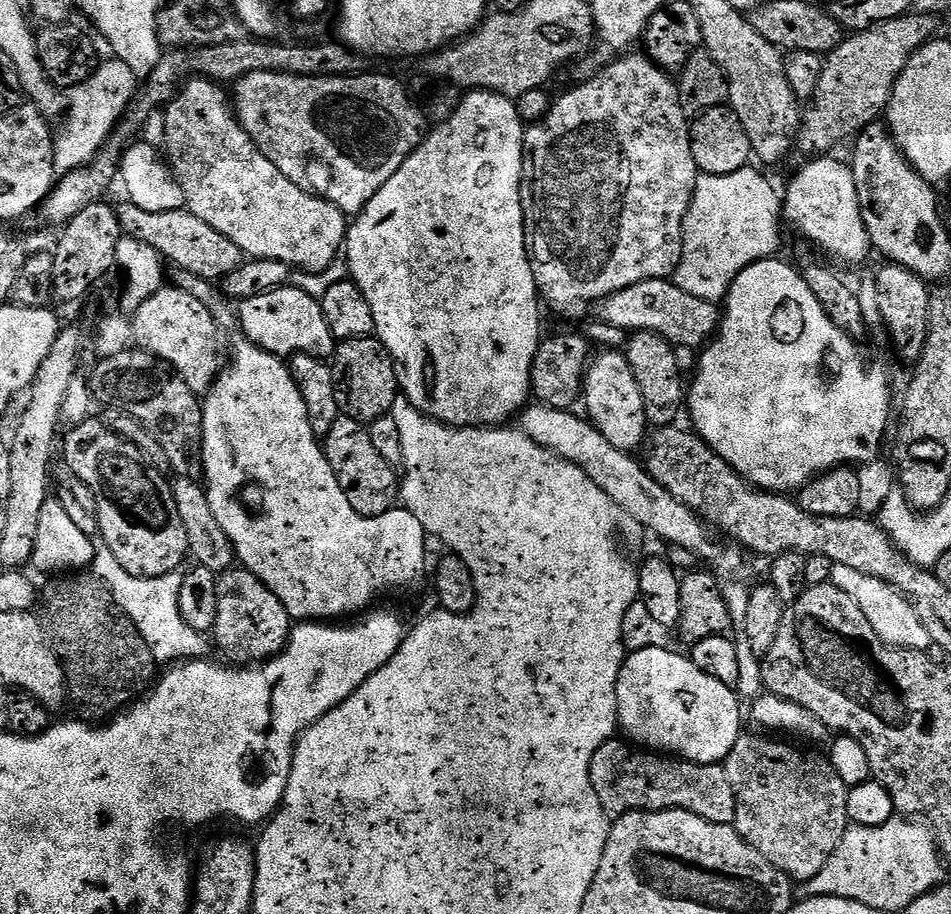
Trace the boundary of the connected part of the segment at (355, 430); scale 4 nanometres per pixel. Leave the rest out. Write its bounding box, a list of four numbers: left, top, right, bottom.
[322,414,401,516]

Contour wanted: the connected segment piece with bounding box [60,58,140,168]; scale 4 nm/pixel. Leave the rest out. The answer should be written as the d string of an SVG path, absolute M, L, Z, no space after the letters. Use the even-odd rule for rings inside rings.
M115 58L99 63L96 72L85 83L67 89L66 128L60 142L60 162L66 168L87 167L107 143L115 127L123 119L123 109L140 88L140 78L130 66Z

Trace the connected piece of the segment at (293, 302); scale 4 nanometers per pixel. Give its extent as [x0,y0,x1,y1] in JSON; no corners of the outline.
[238,286,338,361]

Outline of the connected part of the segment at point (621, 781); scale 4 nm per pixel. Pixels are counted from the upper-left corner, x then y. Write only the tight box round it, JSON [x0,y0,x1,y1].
[590,738,738,825]

